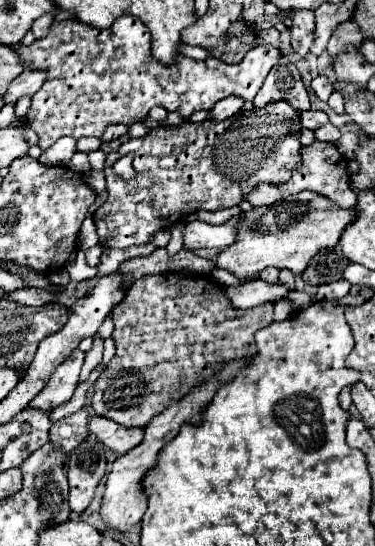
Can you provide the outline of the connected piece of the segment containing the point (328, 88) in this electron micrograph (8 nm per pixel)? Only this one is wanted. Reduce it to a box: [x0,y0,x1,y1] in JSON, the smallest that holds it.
[312,75,334,101]

